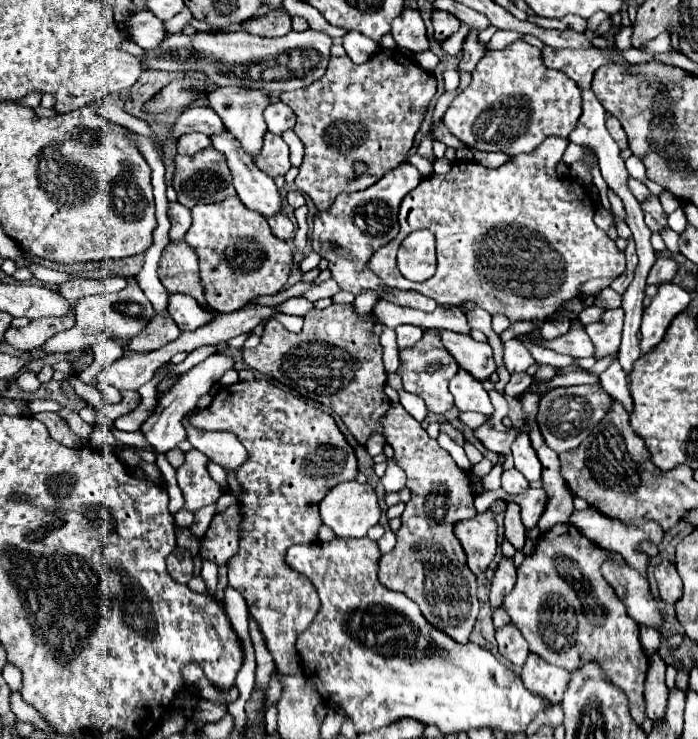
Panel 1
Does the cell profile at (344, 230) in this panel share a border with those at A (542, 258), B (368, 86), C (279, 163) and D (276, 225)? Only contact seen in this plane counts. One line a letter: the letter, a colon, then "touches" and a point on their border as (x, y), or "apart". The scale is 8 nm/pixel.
A: touches (389, 242)
B: touches (364, 188)
C: apart
D: apart

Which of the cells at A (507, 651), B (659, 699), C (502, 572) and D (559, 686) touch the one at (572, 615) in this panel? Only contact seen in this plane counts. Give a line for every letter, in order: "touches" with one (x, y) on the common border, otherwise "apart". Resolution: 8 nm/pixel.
A: touches (522, 636)
B: touches (644, 688)
C: touches (511, 589)
D: touches (550, 662)

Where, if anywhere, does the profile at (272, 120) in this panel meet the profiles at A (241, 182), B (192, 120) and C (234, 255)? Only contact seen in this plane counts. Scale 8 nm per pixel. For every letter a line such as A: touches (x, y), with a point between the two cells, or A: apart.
A: apart
B: apart
C: apart

